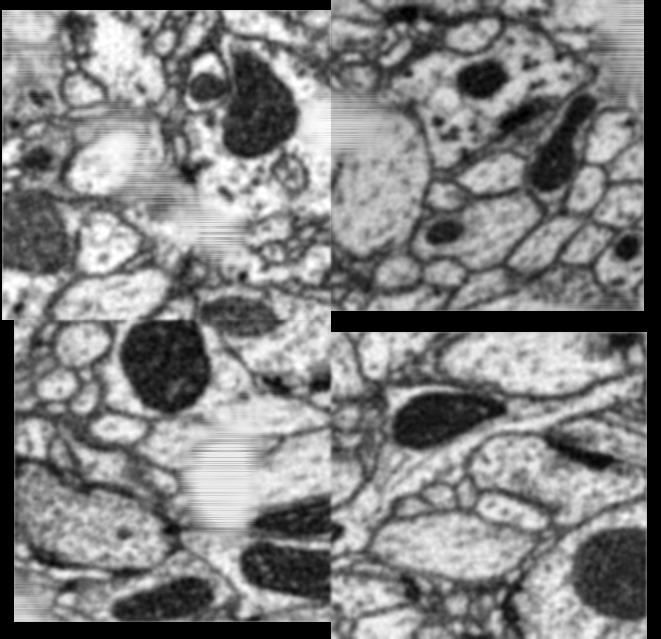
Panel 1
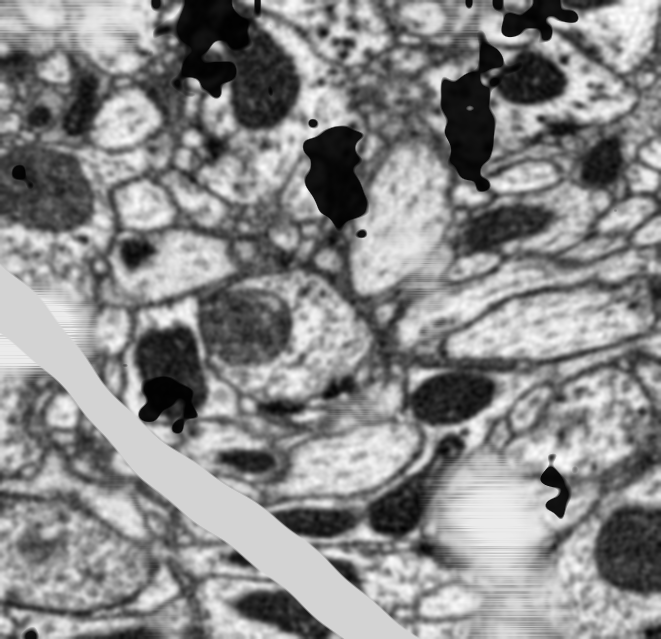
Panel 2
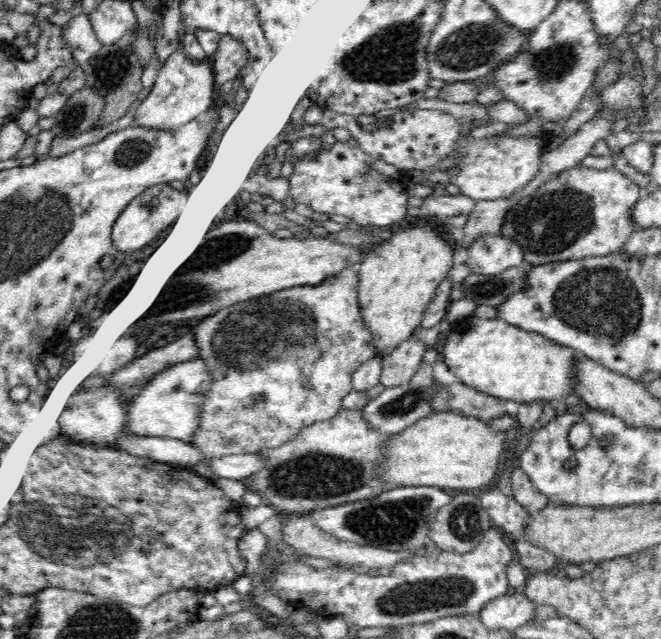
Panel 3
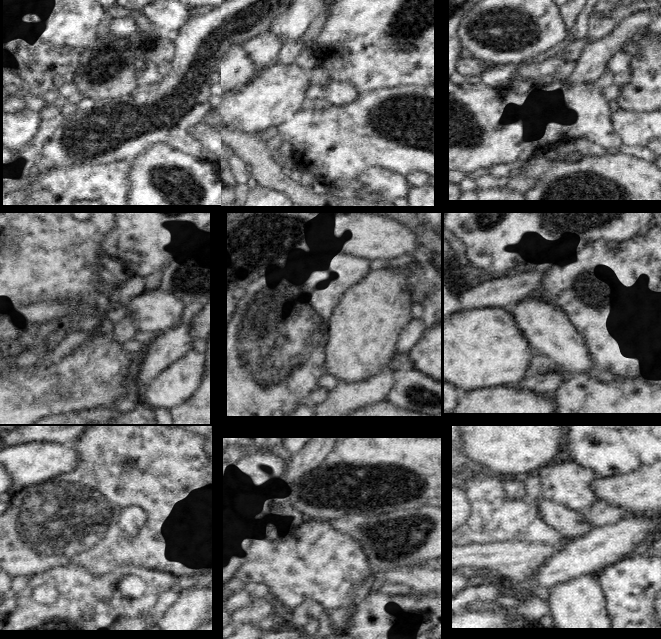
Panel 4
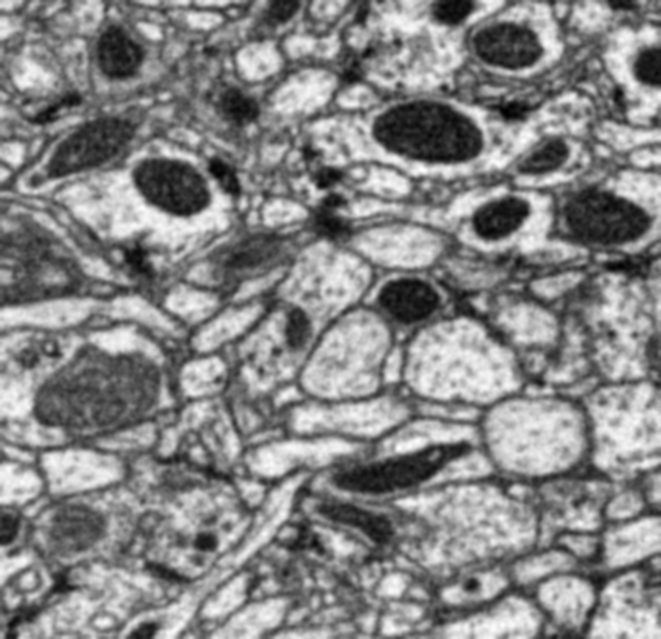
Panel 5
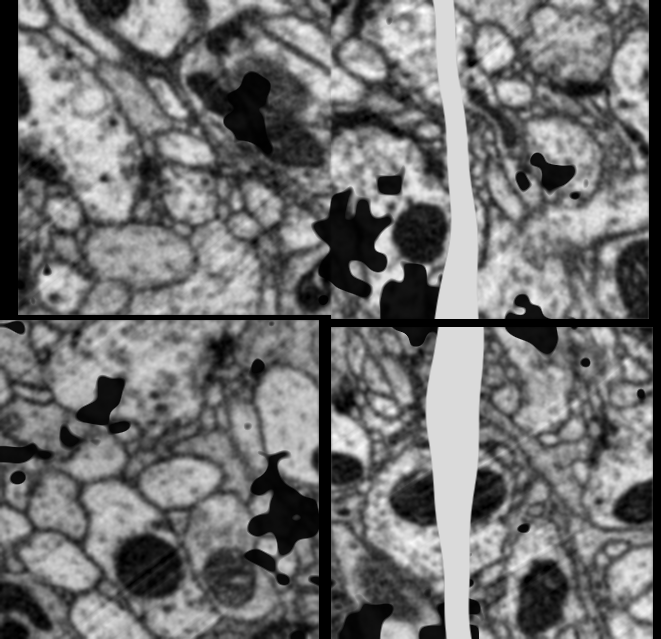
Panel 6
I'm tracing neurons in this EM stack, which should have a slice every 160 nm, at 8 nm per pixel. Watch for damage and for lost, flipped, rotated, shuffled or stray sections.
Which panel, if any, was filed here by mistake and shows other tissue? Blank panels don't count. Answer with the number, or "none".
6

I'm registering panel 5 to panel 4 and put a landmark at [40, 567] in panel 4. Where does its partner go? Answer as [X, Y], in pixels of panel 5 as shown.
[49, 576]

